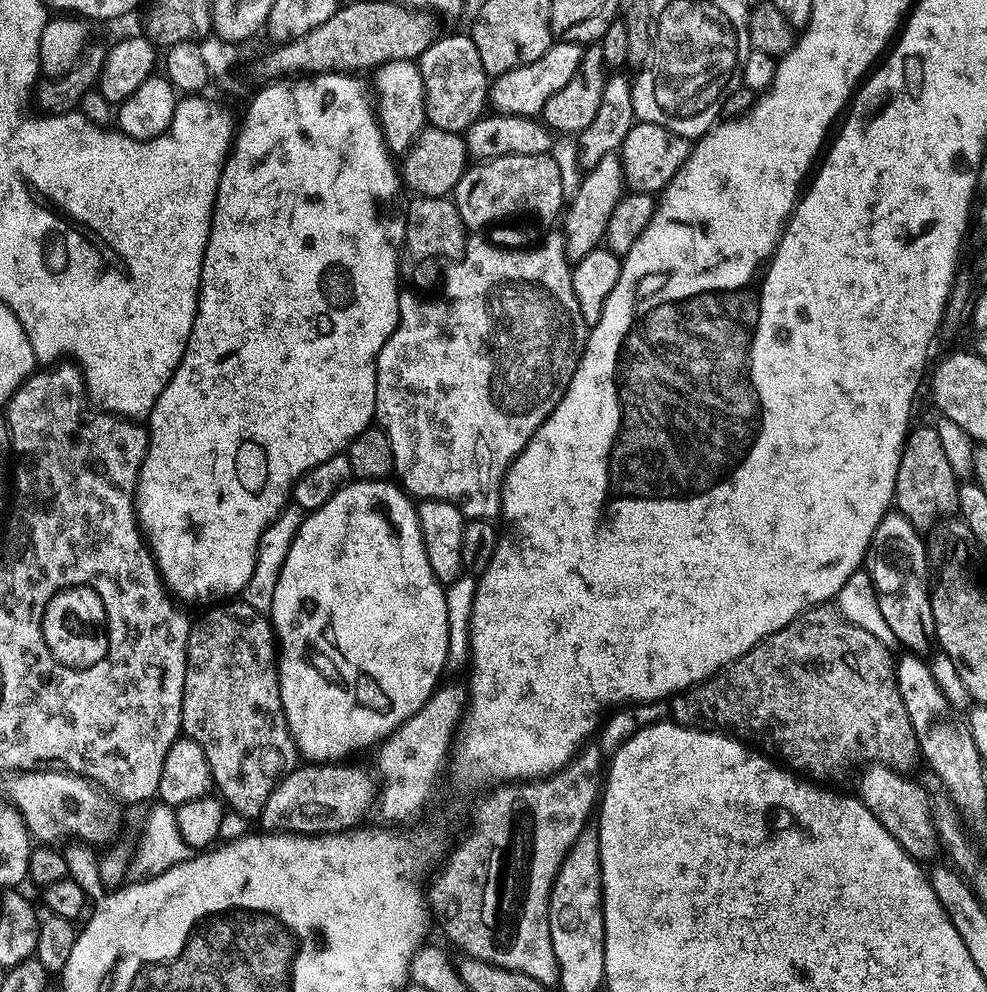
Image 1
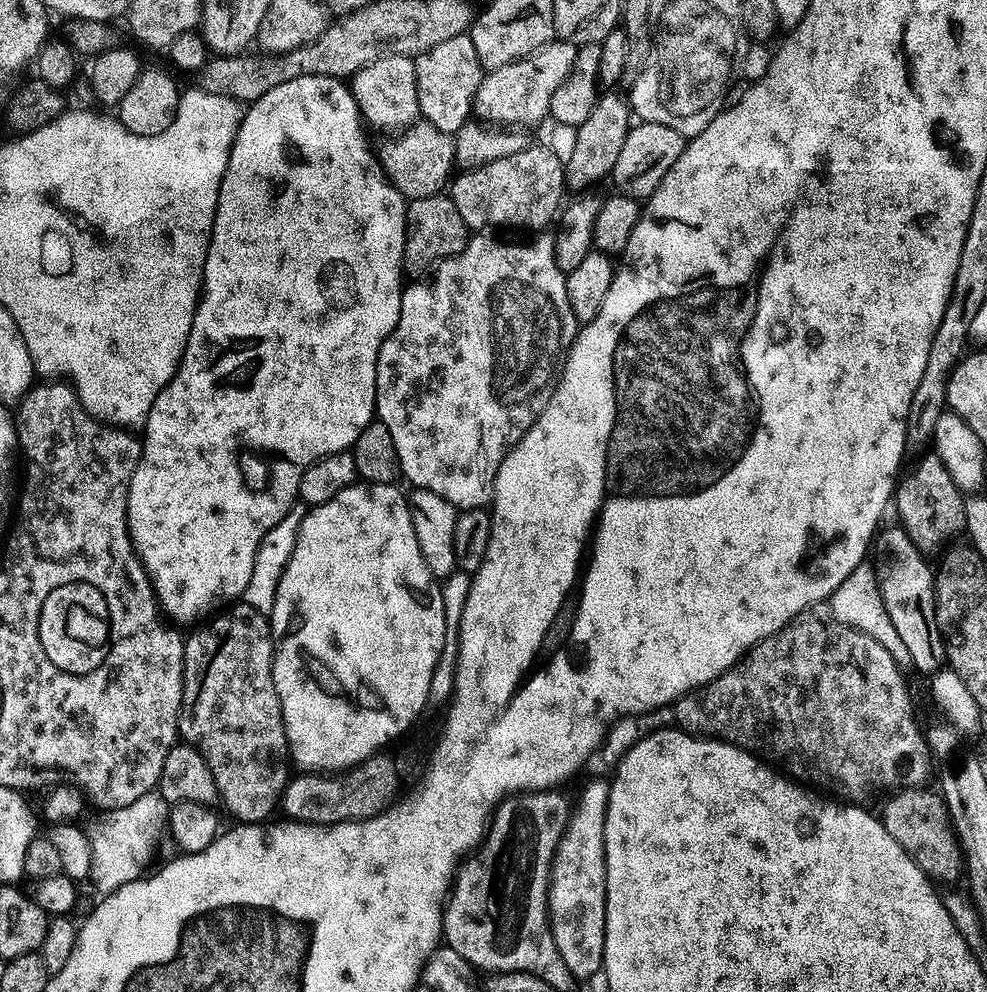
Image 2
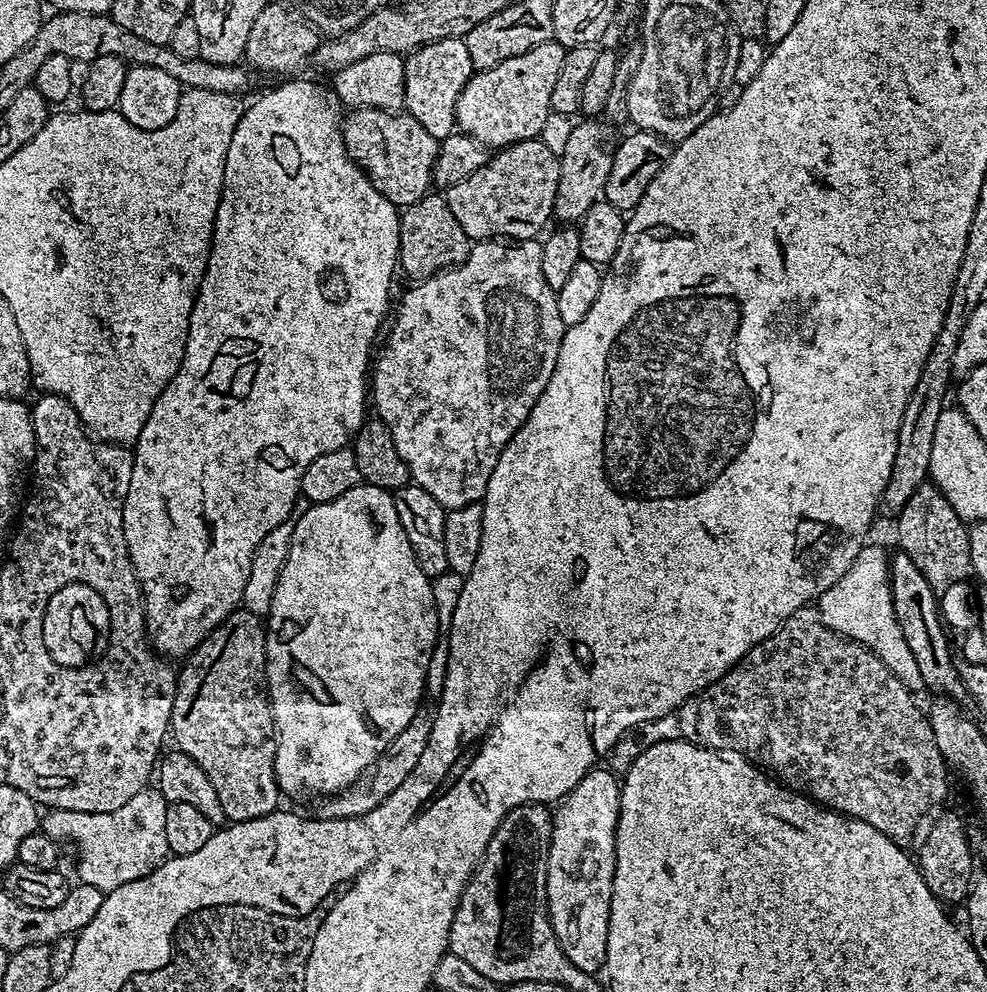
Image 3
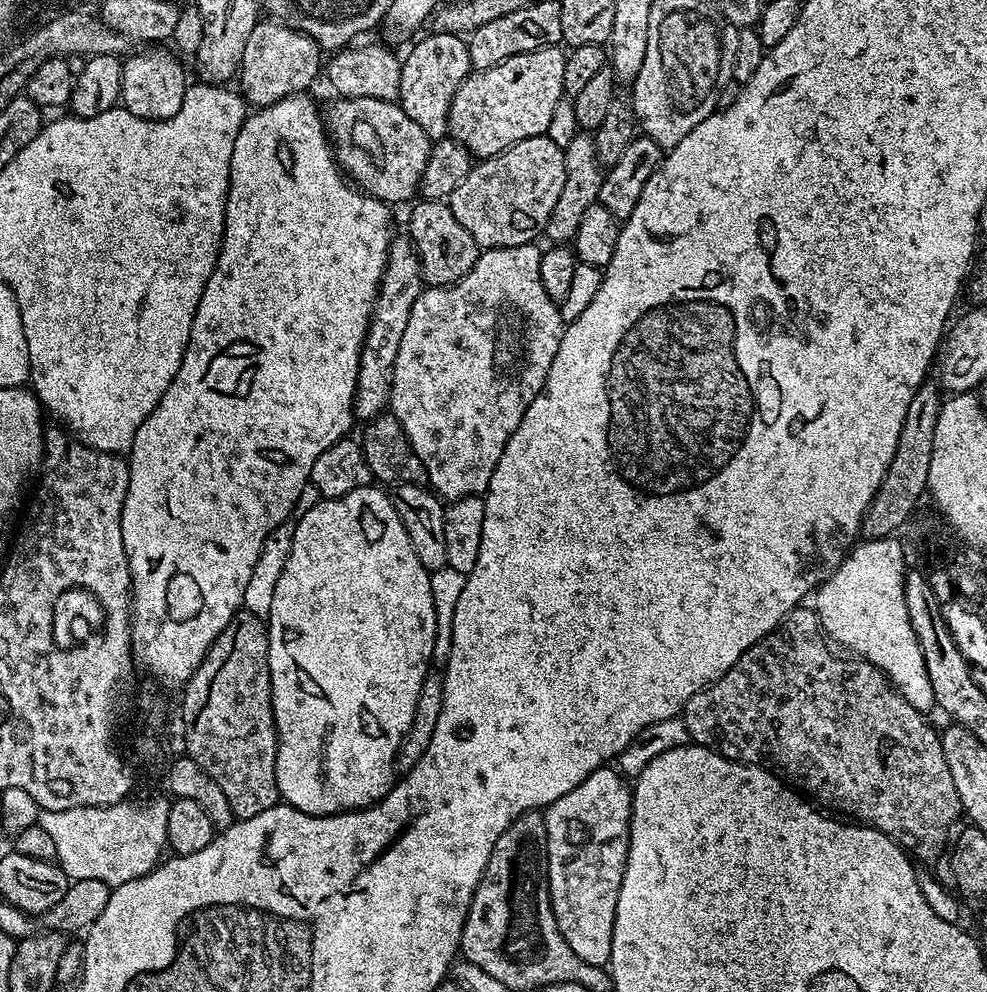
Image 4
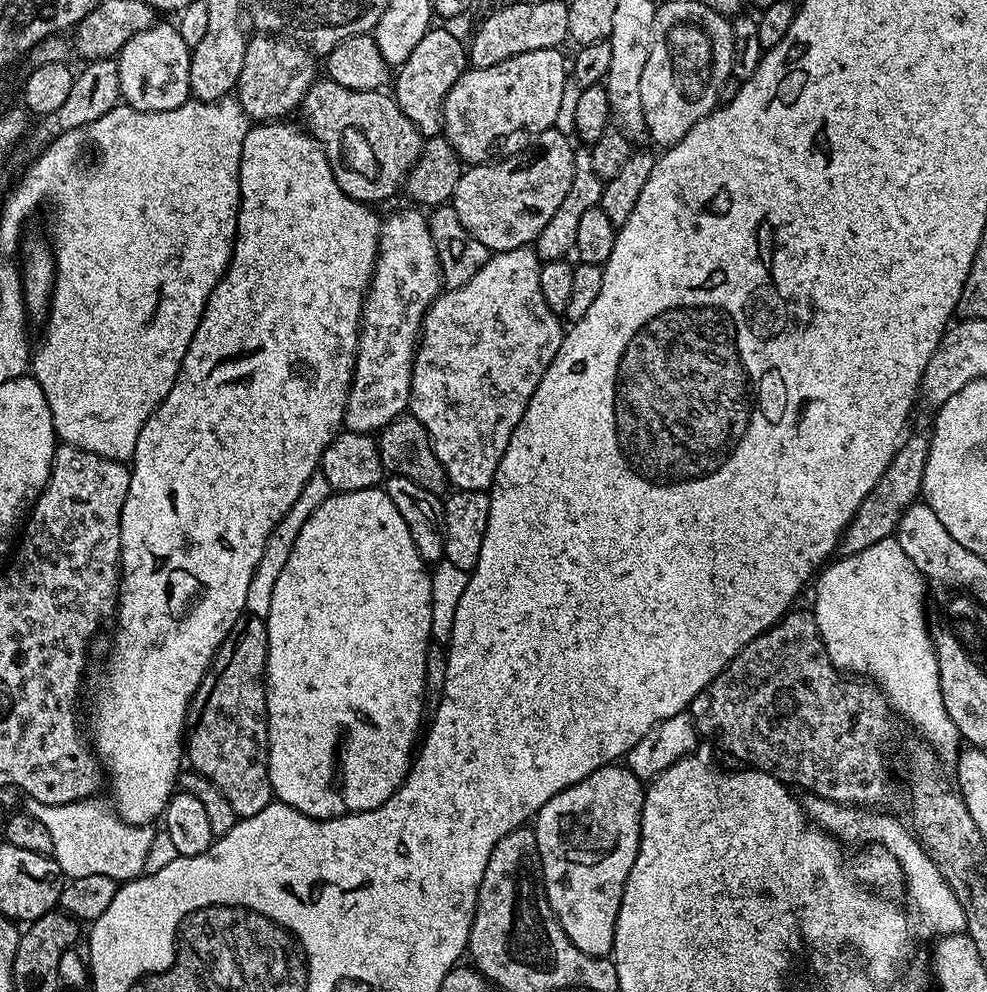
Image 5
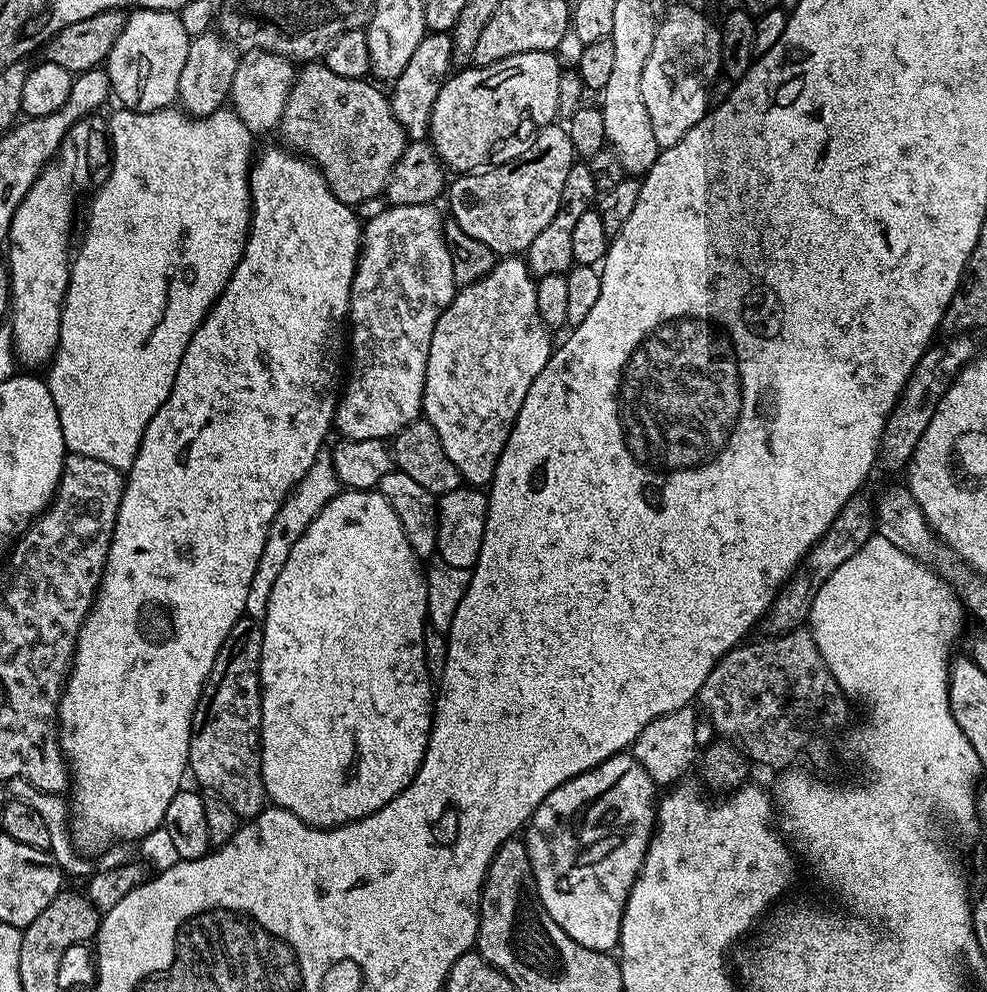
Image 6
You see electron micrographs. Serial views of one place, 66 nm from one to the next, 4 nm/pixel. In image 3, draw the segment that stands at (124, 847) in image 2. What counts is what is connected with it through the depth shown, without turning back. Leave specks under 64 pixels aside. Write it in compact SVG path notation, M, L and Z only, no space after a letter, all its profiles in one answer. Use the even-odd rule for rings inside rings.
M149 786L130 798L125 806L112 812L62 811L53 809L43 815L40 830L57 842L72 840L78 848L78 877L86 885L96 886L105 894L124 886L127 882L150 875L161 867L169 857L169 842L166 840L166 810L168 800L157 787Z

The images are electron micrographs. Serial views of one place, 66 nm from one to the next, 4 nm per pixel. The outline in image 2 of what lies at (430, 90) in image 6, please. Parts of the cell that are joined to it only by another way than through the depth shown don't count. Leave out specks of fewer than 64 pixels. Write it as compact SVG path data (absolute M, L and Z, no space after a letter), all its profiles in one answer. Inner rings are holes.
M471 35L449 38L415 57L415 61L420 116L438 126L438 130L455 134L462 125L469 123L476 103L476 91L486 75L485 69L480 67L478 50L474 50Z

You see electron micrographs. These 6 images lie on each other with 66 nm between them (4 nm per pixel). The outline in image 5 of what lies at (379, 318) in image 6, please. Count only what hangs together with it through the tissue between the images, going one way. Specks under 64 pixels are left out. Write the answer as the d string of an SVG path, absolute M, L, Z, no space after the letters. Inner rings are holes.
M423 211L396 212L380 225L380 250L360 315L356 373L348 391L344 428L379 433L405 415L412 398L412 363L424 316L442 291L440 263Z

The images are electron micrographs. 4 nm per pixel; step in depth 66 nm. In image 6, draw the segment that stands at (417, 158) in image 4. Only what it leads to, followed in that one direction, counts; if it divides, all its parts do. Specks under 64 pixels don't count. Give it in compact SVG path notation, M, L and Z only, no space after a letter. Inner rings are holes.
M323 62L305 63L292 81L286 106L278 123L278 133L285 140L281 141L289 149L311 160L326 178L334 198L349 206L357 206L363 200L372 200L379 192L381 195L387 189L394 162L398 162L398 158L404 153L406 143L404 127L394 118L389 97L385 93L383 96L375 88L375 83L368 83L367 79L342 78Z

